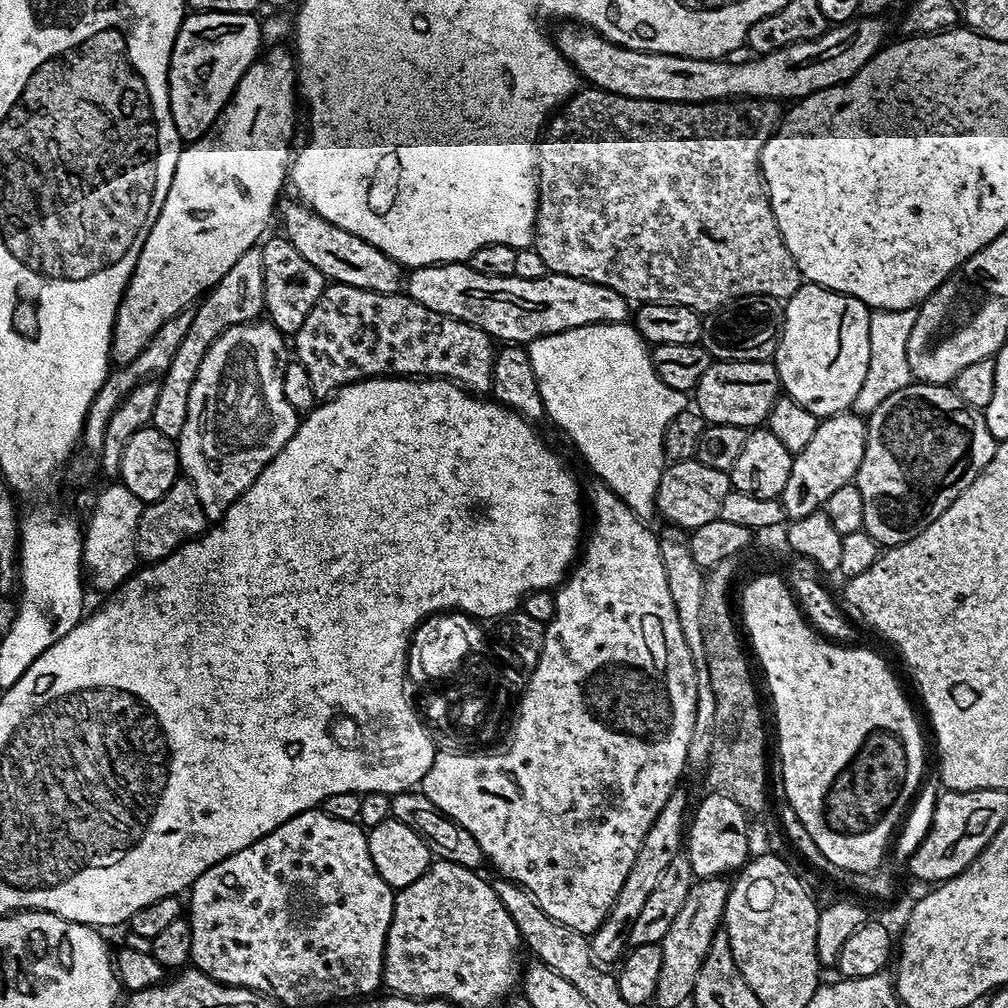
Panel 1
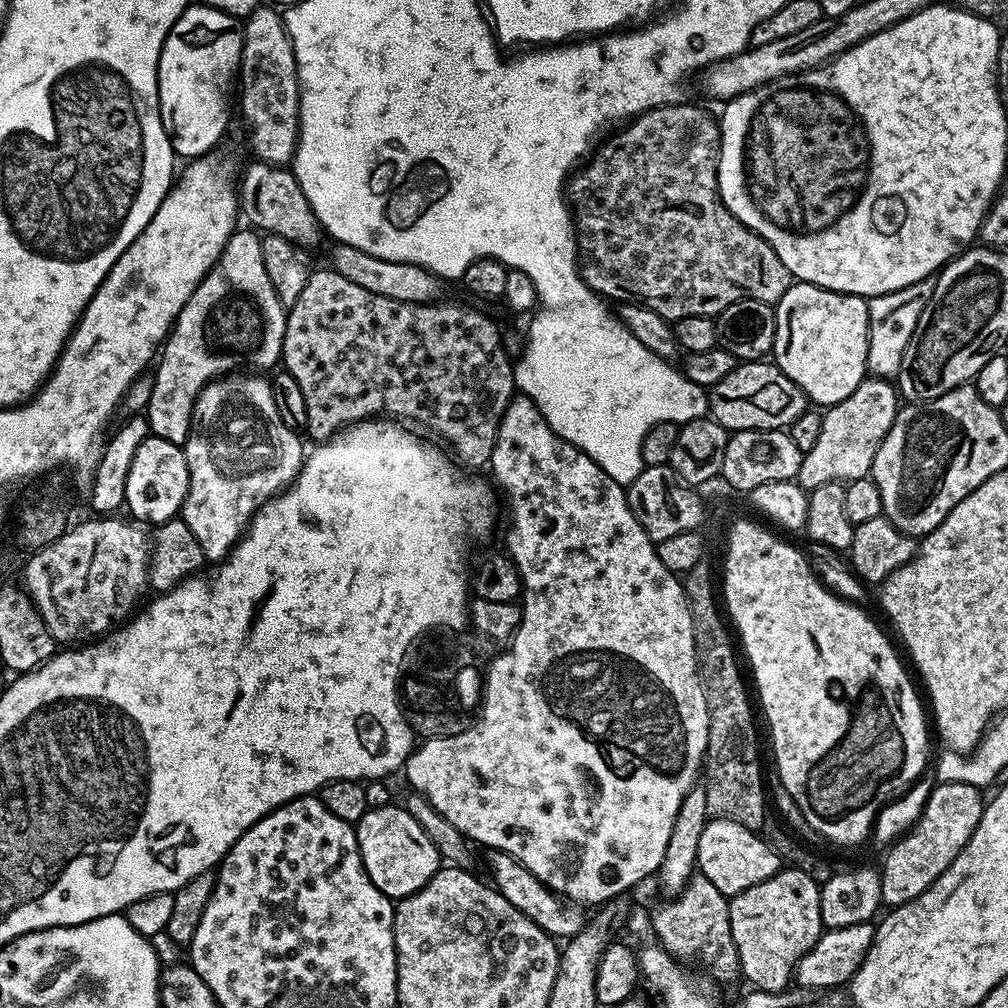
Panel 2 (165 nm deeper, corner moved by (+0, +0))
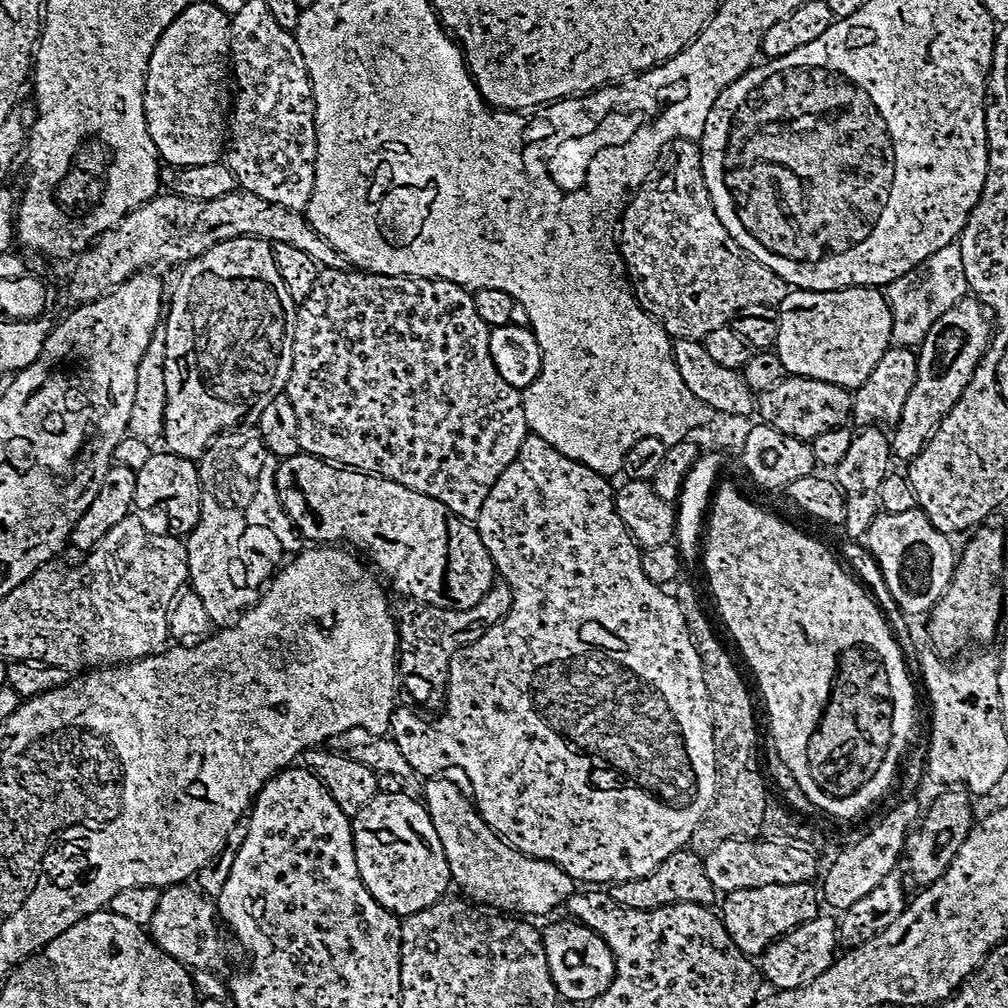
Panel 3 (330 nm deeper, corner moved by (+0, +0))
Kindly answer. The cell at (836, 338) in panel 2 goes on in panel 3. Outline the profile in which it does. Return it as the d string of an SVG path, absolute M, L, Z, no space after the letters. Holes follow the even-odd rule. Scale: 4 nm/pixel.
M876 286L839 288L836 292L789 291L778 305L778 334L774 350L785 373L805 376L855 390L870 378L870 370L878 366L878 358L892 344L892 319L885 293Z

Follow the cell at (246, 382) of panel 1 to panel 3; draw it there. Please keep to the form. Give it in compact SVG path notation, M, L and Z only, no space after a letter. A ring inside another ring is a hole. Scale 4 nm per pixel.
M229 430L220 433L207 450L200 455L198 467L200 470L200 517L194 526L194 530L189 532L186 537L186 547L188 549L188 584L192 591L196 592L202 600L202 605L206 608L206 614L209 615L213 625L220 626L225 622L231 621L240 615L246 608L251 608L260 598L262 589L267 585L268 581L276 575L278 569L285 563L284 556L284 536L293 535L292 519L285 514L283 508L280 507L280 499L276 493L276 466L278 458L267 446L261 442L259 435L248 432L240 432L241 430Z

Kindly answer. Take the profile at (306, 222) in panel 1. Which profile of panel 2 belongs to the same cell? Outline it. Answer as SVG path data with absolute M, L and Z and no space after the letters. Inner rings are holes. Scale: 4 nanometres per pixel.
M252 162L244 176L244 189L241 187L238 192L238 208L243 219L245 216L253 224L249 224L253 229L281 236L284 242L297 244L301 250L312 250L322 237L320 220L310 202L306 202L306 194L302 194L296 175L287 167Z

